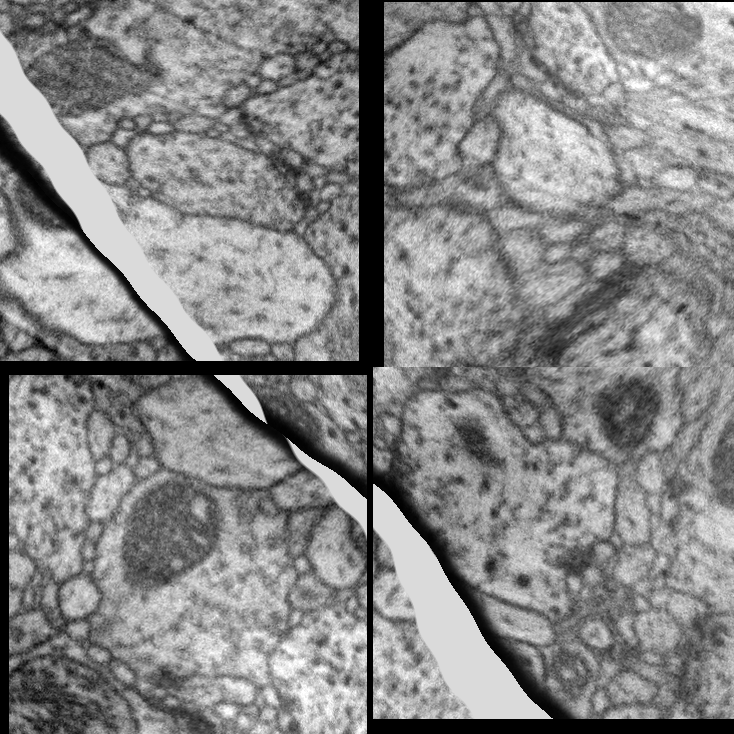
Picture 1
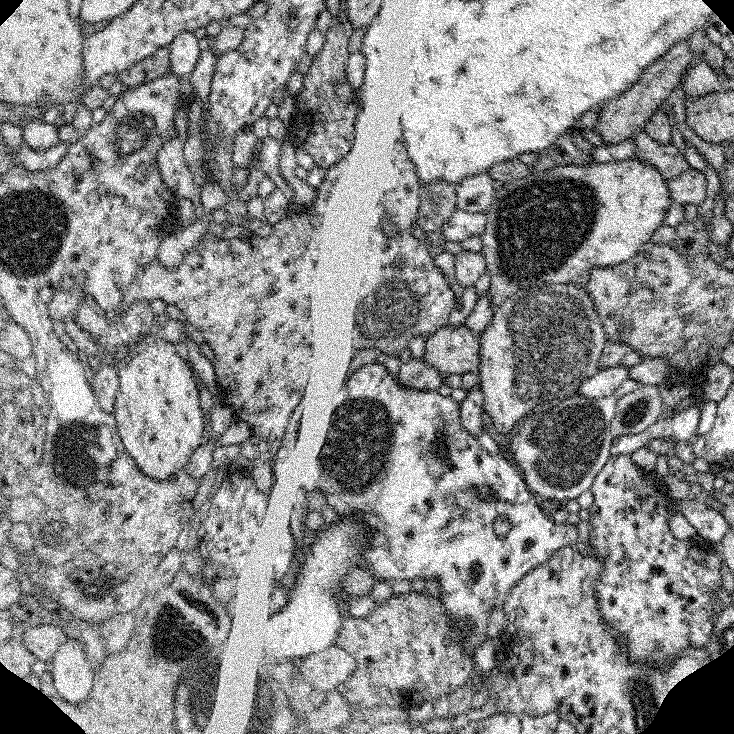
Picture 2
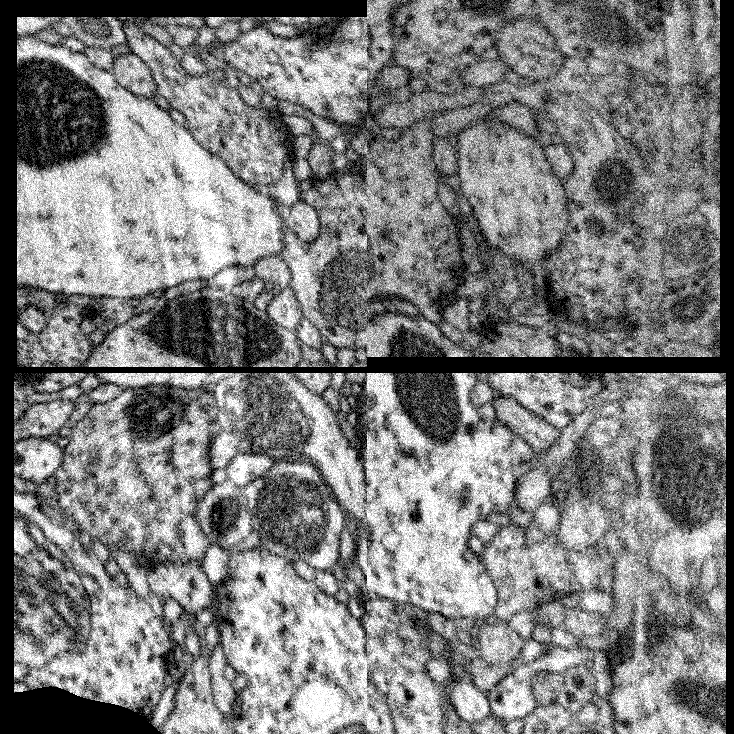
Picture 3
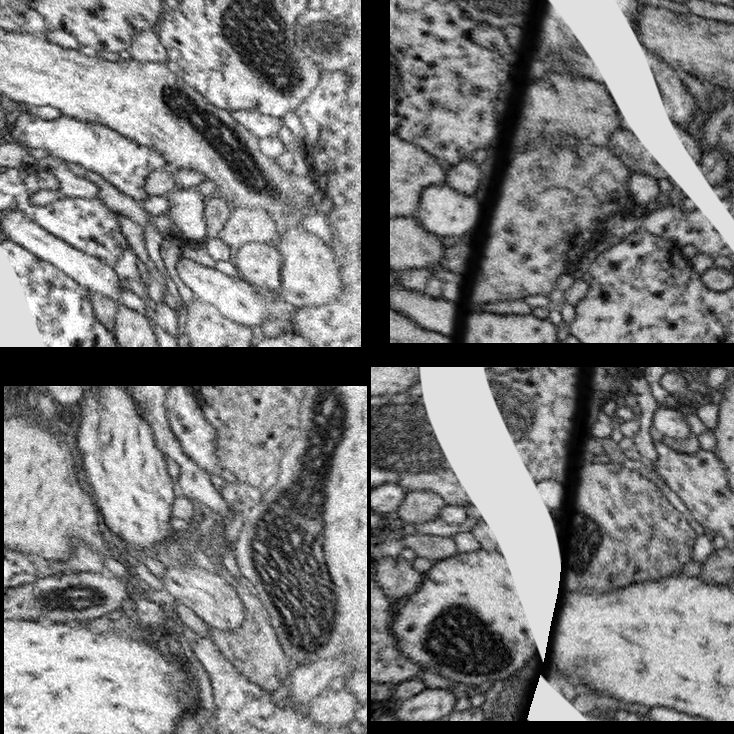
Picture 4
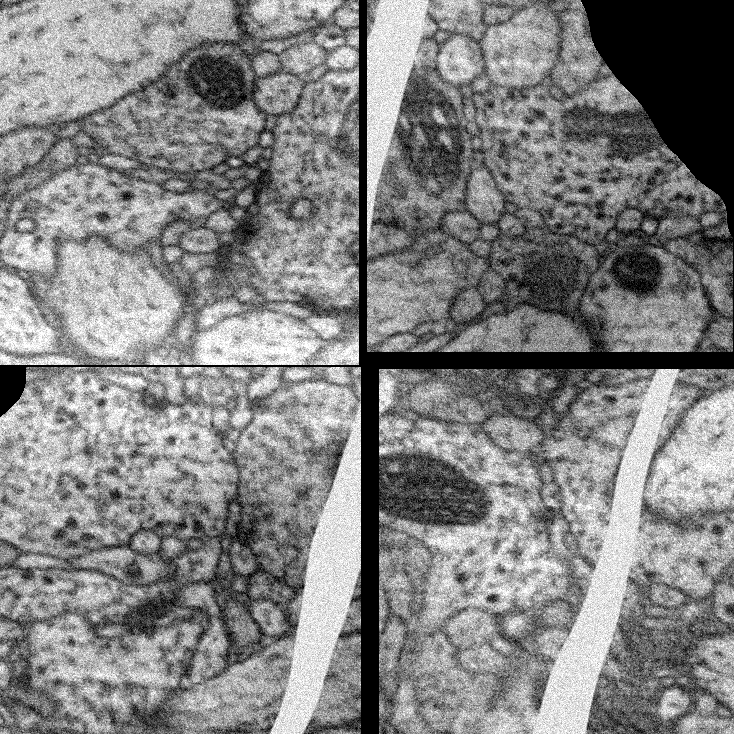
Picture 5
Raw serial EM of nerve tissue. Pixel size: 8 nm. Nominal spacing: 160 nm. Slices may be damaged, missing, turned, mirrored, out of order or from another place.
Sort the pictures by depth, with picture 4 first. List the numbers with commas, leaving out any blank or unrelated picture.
4, 5, 1, 3, 2

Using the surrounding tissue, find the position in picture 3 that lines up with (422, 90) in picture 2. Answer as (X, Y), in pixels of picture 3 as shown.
(185, 175)

